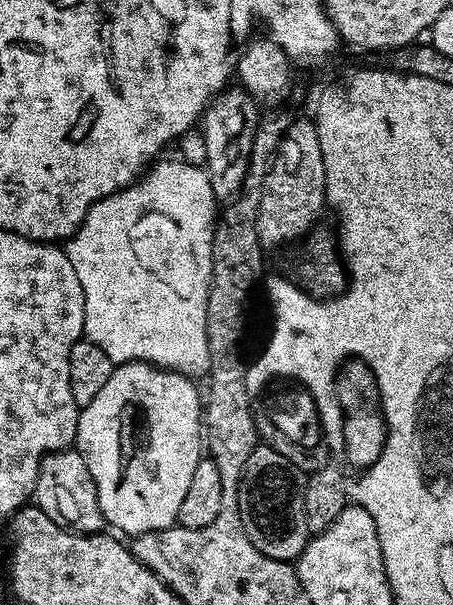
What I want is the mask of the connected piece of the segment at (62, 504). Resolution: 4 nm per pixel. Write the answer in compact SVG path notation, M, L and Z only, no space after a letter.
M77 449L56 451L43 459L38 470L33 502L56 525L81 531L83 535L101 532L104 527L100 501L96 497L96 485L92 481L92 473L88 473L88 465Z

